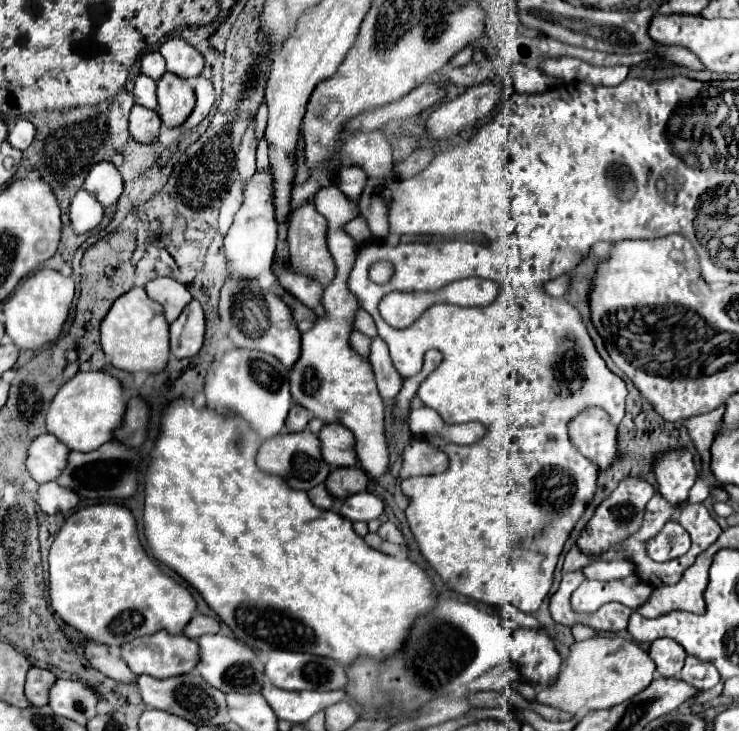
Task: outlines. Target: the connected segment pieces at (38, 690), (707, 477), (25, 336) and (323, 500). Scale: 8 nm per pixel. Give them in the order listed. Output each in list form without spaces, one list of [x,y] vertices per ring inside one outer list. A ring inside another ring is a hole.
[[[32,667],[26,677],[26,697],[32,705],[48,705],[50,701],[50,689],[56,683],[56,675],[48,669]]]
[[[704,473],[704,477],[700,477],[700,479],[694,483],[694,487],[690,489],[688,501],[690,501],[690,503],[702,503],[702,501],[706,501],[712,487],[720,487],[720,483],[712,477],[712,473]]]
[[[42,269],[28,277],[4,303],[4,325],[8,337],[20,349],[38,351],[62,335],[74,299],[74,281],[58,271]]]
[[[324,485],[312,487],[312,489],[308,491],[308,497],[310,497],[310,501],[312,501],[318,509],[332,509],[332,505],[334,505],[334,499],[326,493],[326,487],[324,487]]]

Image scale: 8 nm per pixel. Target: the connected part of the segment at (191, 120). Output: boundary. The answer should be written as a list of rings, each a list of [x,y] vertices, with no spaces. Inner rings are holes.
[[[198,77],[198,83],[196,83],[196,107],[194,107],[192,115],[186,119],[186,123],[182,125],[182,131],[190,131],[198,123],[202,123],[202,119],[210,113],[212,105],[214,105],[212,83],[208,79],[204,79],[204,77]]]

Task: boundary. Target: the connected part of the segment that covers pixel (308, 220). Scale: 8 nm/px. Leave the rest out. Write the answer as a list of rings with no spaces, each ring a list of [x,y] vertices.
[[[306,199],[304,205],[300,205],[290,215],[288,243],[290,243],[290,265],[292,265],[292,269],[304,277],[318,281],[326,289],[336,277],[336,263],[334,263],[334,259],[328,251],[328,245],[326,245],[326,219],[316,211],[314,199]]]

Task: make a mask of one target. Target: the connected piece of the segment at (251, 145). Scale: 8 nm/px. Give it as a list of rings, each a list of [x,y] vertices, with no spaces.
[[[254,121],[250,123],[248,131],[242,137],[242,145],[240,151],[236,155],[236,171],[238,177],[242,181],[242,187],[248,185],[248,181],[252,179],[252,175],[256,173],[256,139],[254,139]]]

